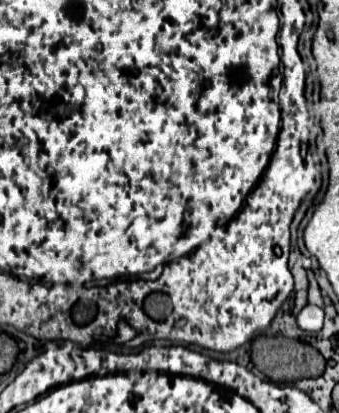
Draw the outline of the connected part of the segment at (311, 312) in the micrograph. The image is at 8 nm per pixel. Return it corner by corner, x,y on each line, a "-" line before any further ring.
307,304
299,314
297,314
297,326
305,332
317,332
323,328
323,308

